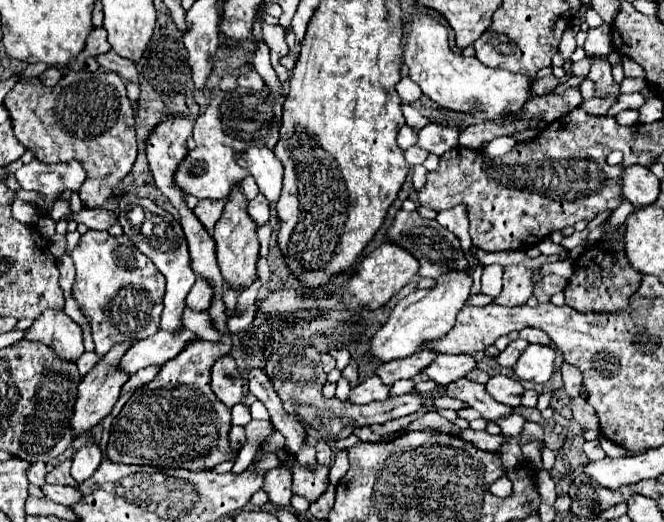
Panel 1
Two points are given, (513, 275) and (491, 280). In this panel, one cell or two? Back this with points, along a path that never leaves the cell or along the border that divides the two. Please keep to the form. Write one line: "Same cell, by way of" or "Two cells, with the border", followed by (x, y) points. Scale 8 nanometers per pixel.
Two cells, with the border (492, 299), (495, 299), (501, 293), (504, 267)

